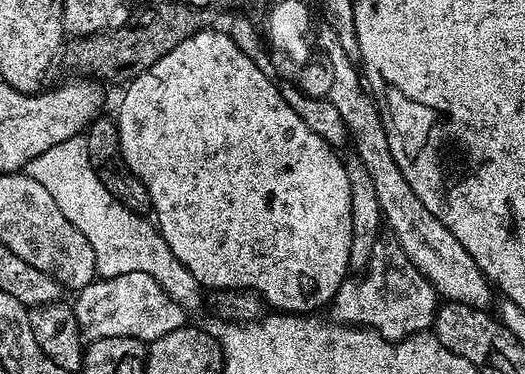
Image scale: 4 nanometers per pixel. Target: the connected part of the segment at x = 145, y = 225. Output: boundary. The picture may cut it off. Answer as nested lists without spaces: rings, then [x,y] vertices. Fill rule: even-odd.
[[[72,138],[53,145],[27,164],[24,171],[52,193],[56,205],[60,205],[60,213],[64,213],[64,217],[88,237],[88,245],[92,245],[92,253],[96,253],[96,267],[101,278],[148,273],[148,277],[155,279],[181,307],[193,309],[201,305],[204,289],[194,280],[192,273],[176,261],[176,253],[168,249],[168,241],[164,241],[157,226],[149,218],[124,209],[124,205],[112,197],[104,181],[96,177],[85,138]]]

